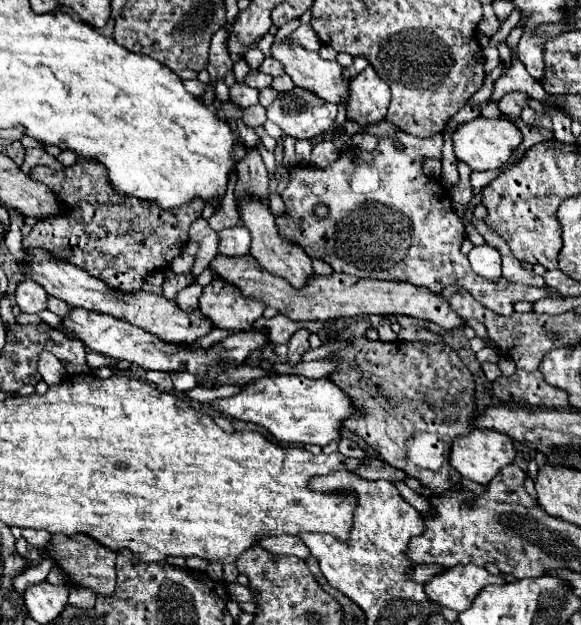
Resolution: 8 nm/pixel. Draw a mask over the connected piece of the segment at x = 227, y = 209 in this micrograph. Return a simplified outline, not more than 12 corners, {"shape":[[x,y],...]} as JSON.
{"shape":[[232,170],[220,208],[208,220],[220,232],[238,224],[234,202],[236,170]]}

